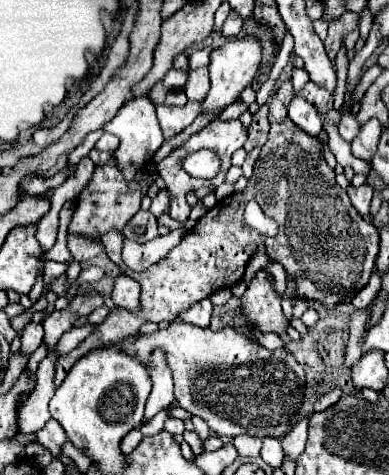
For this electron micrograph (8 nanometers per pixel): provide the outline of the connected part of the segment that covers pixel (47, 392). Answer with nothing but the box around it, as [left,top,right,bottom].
[19,357,55,433]

